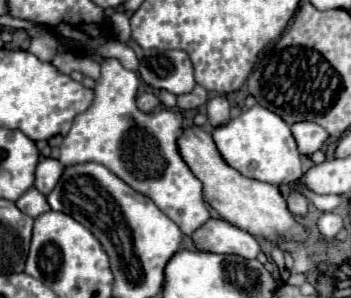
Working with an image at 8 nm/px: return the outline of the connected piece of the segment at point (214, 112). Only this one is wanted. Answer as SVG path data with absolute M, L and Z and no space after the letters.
M218 96L218 98L212 98L206 106L206 116L212 124L212 128L218 128L218 126L224 126L228 120L230 120L230 104L226 98Z

